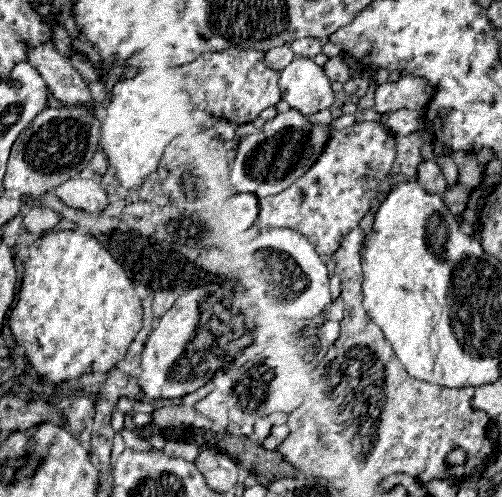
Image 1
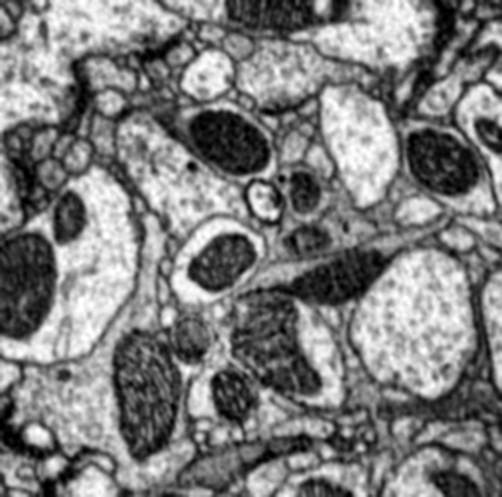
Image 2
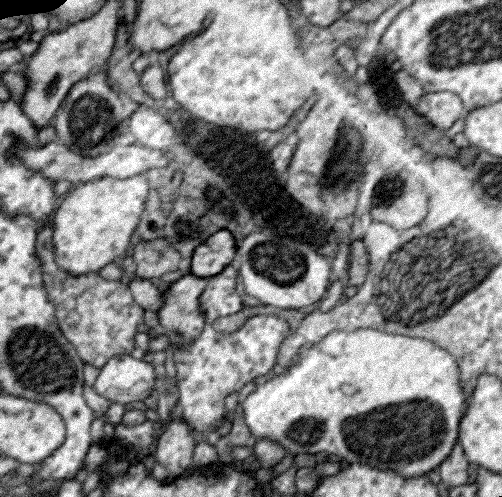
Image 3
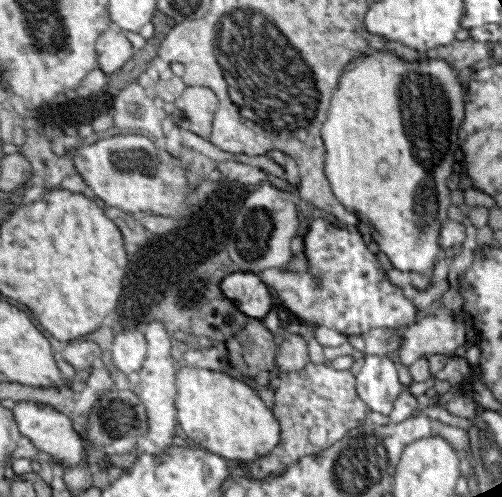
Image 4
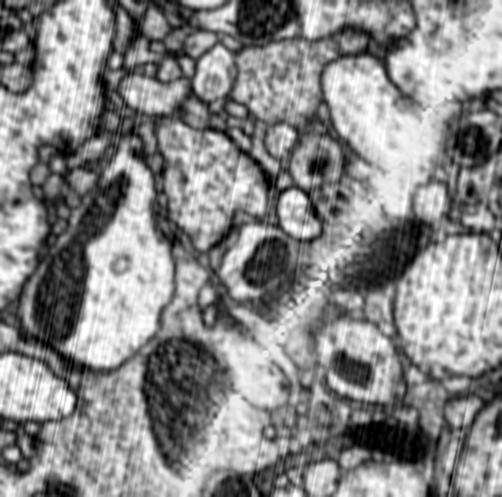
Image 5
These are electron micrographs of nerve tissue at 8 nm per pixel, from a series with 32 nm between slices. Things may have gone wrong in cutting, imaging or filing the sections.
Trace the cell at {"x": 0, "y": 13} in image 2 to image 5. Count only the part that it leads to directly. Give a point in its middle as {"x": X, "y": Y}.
{"x": 18, "y": 79}

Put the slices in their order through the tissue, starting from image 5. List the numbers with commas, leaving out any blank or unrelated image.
5, 4, 3, 1, 2

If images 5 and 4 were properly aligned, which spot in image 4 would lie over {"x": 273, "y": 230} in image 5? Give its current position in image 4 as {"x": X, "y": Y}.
{"x": 260, "y": 268}

